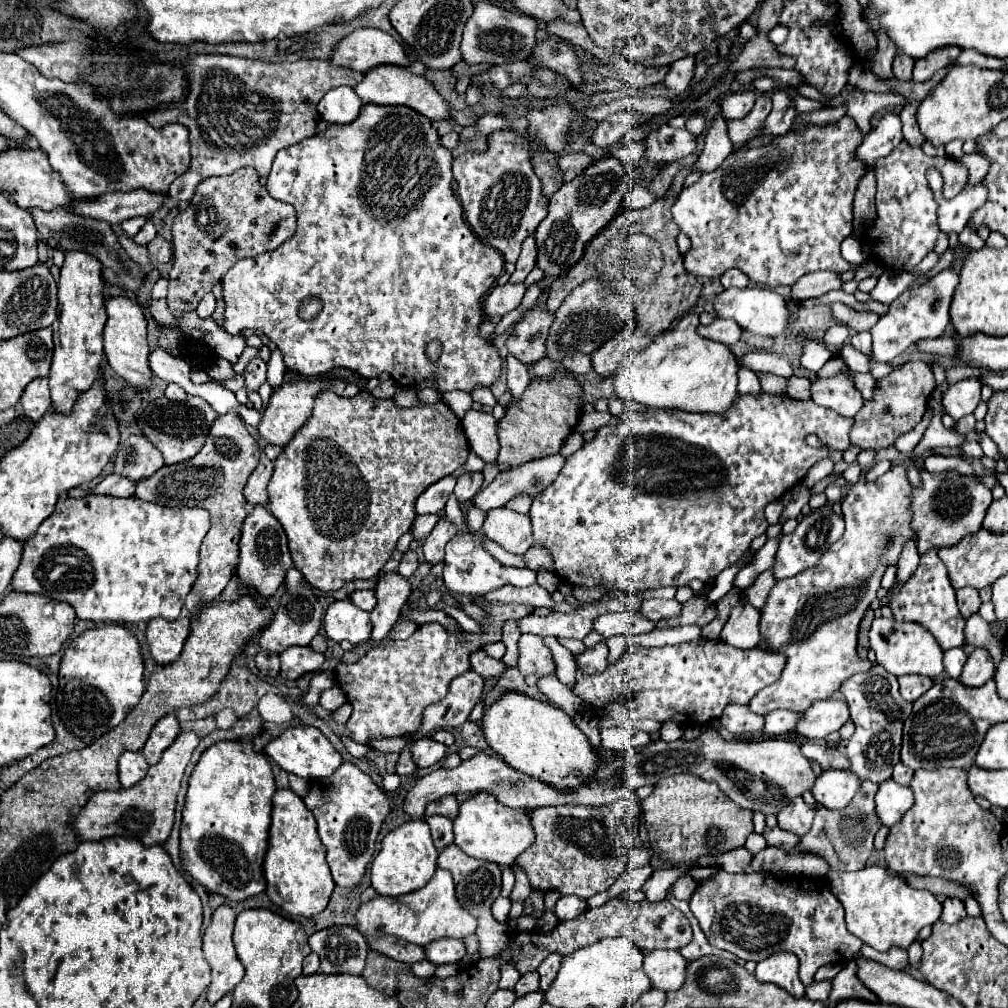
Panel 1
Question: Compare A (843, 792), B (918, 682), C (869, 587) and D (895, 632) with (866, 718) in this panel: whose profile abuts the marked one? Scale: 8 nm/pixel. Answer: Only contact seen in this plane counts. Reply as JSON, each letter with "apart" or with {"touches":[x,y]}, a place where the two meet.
{"A":{"touches":[855,773]},"B":{"touches":[900,693]},"C":{"touches":[854,674]},"D":{"touches":[887,670]}}

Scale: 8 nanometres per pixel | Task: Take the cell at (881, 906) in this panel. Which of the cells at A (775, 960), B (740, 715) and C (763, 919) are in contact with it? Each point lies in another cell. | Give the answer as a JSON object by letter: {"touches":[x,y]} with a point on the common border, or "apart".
{"A":"apart","B":"apart","C":{"touches":[843,912]}}

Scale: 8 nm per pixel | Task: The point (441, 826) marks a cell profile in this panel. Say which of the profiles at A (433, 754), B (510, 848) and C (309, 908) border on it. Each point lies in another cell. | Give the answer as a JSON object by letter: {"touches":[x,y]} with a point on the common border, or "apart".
{"A":"apart","B":{"touches":[452,831]},"C":"apart"}

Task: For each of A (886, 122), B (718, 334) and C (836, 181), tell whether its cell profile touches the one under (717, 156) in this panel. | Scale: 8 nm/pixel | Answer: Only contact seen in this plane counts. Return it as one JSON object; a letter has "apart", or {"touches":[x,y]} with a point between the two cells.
{"A":"apart","B":"apart","C":{"touches":[719,166]}}

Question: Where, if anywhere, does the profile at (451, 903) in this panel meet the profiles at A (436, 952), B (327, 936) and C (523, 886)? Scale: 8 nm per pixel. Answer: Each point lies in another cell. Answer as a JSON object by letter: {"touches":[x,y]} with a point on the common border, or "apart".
{"A":{"touches":[444,937]},"B":{"touches":[360,933]},"C":"apart"}

